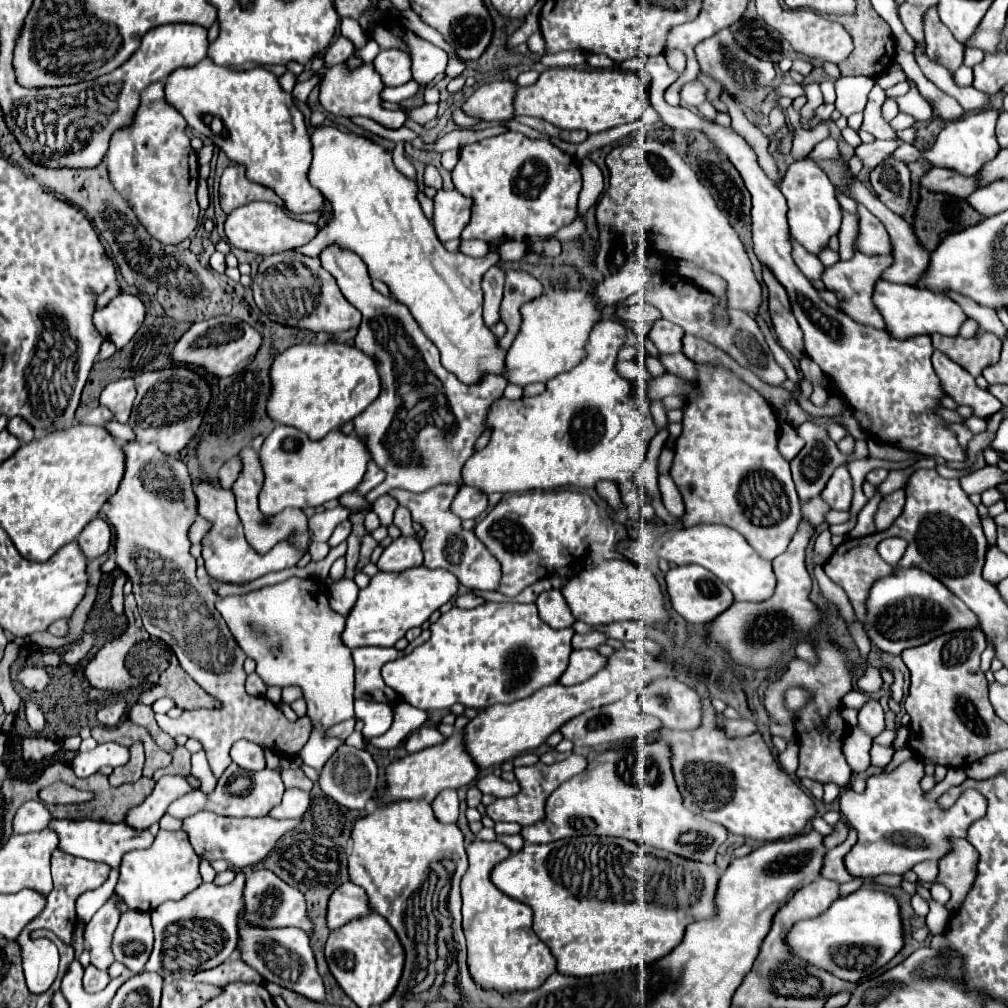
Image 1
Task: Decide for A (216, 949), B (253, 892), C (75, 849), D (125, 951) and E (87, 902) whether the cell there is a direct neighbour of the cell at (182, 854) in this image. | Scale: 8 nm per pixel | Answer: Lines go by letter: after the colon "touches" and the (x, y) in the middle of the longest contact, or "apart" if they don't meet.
A: touches (178, 899)
B: apart
C: touches (133, 850)
D: touches (137, 910)
E: touches (118, 880)

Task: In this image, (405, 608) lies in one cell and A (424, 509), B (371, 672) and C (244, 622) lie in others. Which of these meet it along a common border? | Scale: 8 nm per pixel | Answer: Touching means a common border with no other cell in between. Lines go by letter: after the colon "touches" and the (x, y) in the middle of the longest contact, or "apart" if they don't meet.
A: touches (446, 570)
B: touches (373, 645)
C: touches (340, 636)

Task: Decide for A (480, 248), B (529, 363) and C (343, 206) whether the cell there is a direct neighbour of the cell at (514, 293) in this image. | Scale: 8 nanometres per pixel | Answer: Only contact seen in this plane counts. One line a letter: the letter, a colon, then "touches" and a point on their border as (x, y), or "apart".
A: apart
B: touches (522, 317)
C: touches (498, 345)

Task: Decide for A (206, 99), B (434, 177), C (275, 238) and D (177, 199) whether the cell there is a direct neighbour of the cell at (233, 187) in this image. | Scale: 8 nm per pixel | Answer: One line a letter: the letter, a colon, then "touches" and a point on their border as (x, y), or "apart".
A: touches (260, 184)
B: apart
C: touches (256, 201)
D: apart

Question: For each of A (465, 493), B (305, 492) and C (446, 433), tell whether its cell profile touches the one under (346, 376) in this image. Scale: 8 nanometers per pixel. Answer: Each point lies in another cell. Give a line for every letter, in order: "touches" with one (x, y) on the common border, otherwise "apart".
A: apart
B: touches (304, 432)
C: touches (377, 373)

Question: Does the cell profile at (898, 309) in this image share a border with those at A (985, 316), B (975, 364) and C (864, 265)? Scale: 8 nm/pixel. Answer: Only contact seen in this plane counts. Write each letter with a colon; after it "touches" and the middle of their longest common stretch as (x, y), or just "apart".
A: touches (958, 304)
B: touches (943, 334)
C: touches (876, 307)

